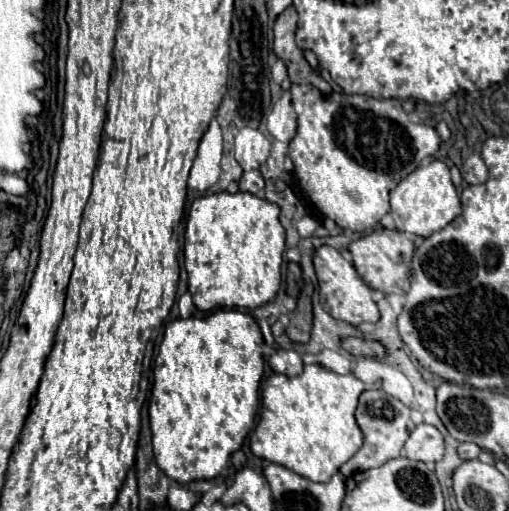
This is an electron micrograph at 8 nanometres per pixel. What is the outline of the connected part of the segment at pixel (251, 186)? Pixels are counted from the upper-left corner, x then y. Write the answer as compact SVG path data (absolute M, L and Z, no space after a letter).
M253 169L253 171L245 171L239 179L239 189L241 191L247 191L247 193L255 193L255 195L261 195L265 187L265 179L261 175L259 169Z

